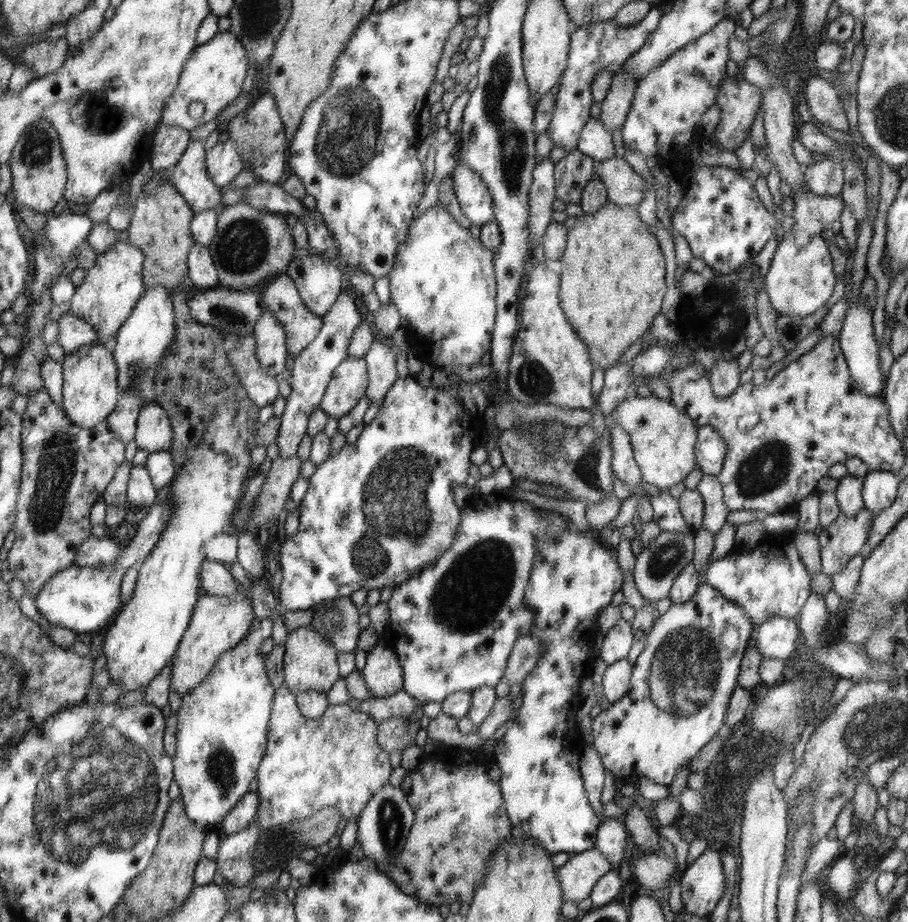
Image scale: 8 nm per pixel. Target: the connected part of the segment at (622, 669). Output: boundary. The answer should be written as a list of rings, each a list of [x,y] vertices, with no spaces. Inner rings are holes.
[[[627,658],[607,665],[602,689],[604,689],[604,697],[608,704],[624,699],[629,694],[632,688],[630,672],[633,672],[633,668]]]

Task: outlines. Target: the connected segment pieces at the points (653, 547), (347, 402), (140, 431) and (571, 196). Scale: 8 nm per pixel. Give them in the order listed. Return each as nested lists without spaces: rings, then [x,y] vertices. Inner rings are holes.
[[[666,532],[661,533],[652,540],[648,548],[641,554],[636,555],[636,563],[634,563],[634,583],[636,589],[646,600],[657,602],[662,598],[668,598],[672,592],[676,579],[696,556],[696,542],[694,535],[683,532]]]
[[[348,356],[334,370],[319,407],[332,418],[346,416],[361,399],[366,398],[366,386],[369,386],[366,362]]]
[[[154,401],[144,405],[137,416],[135,441],[138,449],[144,448],[149,453],[171,451],[173,446],[172,419]]]
[[[578,149],[555,163],[555,194],[564,203],[580,204],[584,187],[591,182],[596,161]]]

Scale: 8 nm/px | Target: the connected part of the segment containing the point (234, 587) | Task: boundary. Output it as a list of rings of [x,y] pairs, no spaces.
[[[205,560],[202,563],[201,580],[202,589],[208,596],[234,596],[242,590],[225,563]]]

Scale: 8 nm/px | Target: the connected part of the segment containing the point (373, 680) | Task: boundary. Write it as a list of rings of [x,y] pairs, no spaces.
[[[382,644],[369,650],[361,675],[372,697],[390,697],[404,686],[397,652]]]

